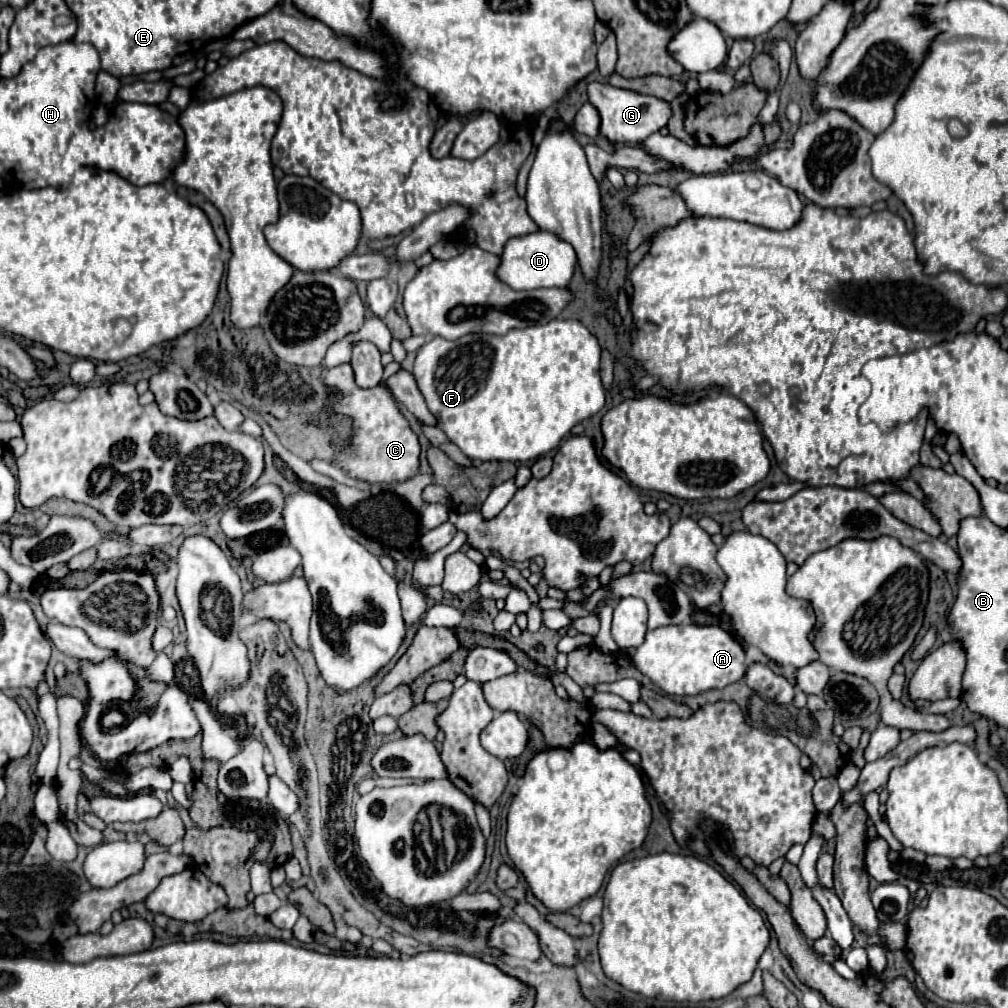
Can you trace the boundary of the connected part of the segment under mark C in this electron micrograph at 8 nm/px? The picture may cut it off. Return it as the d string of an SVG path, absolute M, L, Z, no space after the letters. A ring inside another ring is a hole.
M350 363L328 369L324 381L330 387L338 387L342 393L342 397L334 401L332 411L350 415L356 427L352 445L340 453L338 465L346 469L350 477L366 479L372 483L396 483L396 481L410 479L412 469L418 469L420 445L418 445L418 437L412 433L406 419L398 411L390 391L382 385L374 389L360 389L354 383L354 371Z

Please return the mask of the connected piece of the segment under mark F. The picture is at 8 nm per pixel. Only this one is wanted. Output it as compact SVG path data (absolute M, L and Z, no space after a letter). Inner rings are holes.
M554 319L546 325L534 325L534 327L526 327L526 329L512 329L506 335L464 335L456 341L448 341L444 337L434 337L432 341L424 343L418 353L416 353L416 361L414 361L414 379L418 383L420 393L426 399L426 405L430 409L430 413L438 419L442 431L446 433L446 437L456 443L462 453L470 459L478 459L478 461L532 461L538 459L542 455L546 455L548 451L556 449L560 445L560 441L564 439L564 435L570 433L570 429L588 419L590 415L598 413L604 407L604 385L600 379L600 345L598 339L580 323L574 319Z

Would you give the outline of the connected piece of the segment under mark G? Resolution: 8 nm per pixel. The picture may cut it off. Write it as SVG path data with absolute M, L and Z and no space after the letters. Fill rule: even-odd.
M590 83L588 97L600 113L600 137L618 145L644 141L648 135L664 129L672 117L672 107L668 101L628 89L616 89L608 83Z

